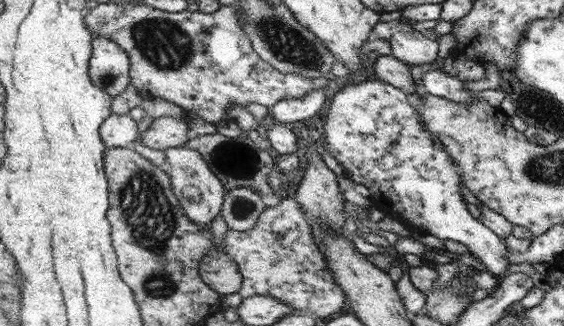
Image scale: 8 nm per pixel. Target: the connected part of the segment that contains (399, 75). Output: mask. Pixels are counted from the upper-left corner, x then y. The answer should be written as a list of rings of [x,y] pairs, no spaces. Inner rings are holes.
[[[392,55],[378,56],[374,68],[380,81],[400,88],[407,95],[423,92],[412,80],[410,65]]]

